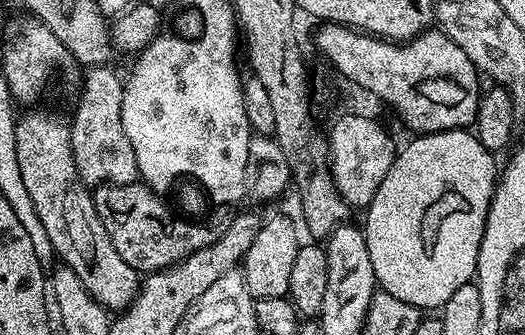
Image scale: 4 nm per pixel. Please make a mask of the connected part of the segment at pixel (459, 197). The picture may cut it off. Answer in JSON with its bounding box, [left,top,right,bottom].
[362,128,498,310]

